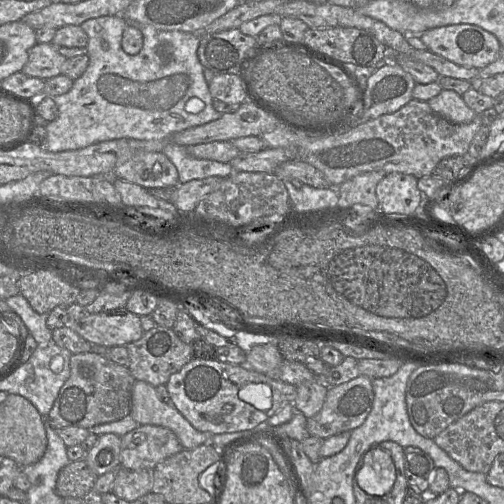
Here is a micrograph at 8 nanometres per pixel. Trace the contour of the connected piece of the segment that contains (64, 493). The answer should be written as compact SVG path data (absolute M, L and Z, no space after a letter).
M85 458L70 462L58 474L57 494L62 498L82 499L94 488L97 477Z

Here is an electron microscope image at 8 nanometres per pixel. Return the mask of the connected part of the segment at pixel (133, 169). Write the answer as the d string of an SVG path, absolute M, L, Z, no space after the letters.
M162 152L136 154L126 162L116 164L112 175L146 189L179 184L175 165Z

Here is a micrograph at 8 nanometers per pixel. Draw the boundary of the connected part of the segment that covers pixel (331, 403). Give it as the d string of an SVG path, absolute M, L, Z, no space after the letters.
M361 374L338 386L329 387L322 409L314 417L307 419L310 436L326 439L330 436L352 431L359 427L371 411L374 393L372 379Z

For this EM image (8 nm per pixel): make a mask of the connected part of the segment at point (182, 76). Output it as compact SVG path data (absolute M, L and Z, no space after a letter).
M122 15L101 16L81 24L88 35L89 65L82 76L74 80L72 88L57 96L58 108L55 120L45 125L46 135L39 143L50 152L78 150L92 144L130 138L137 140L169 140L174 134L186 129L217 120L221 113L213 108L213 97L204 78L204 68L197 50L199 34L182 31L166 31L147 24L133 24L143 35L143 47L138 54L126 53L121 41L128 25Z

